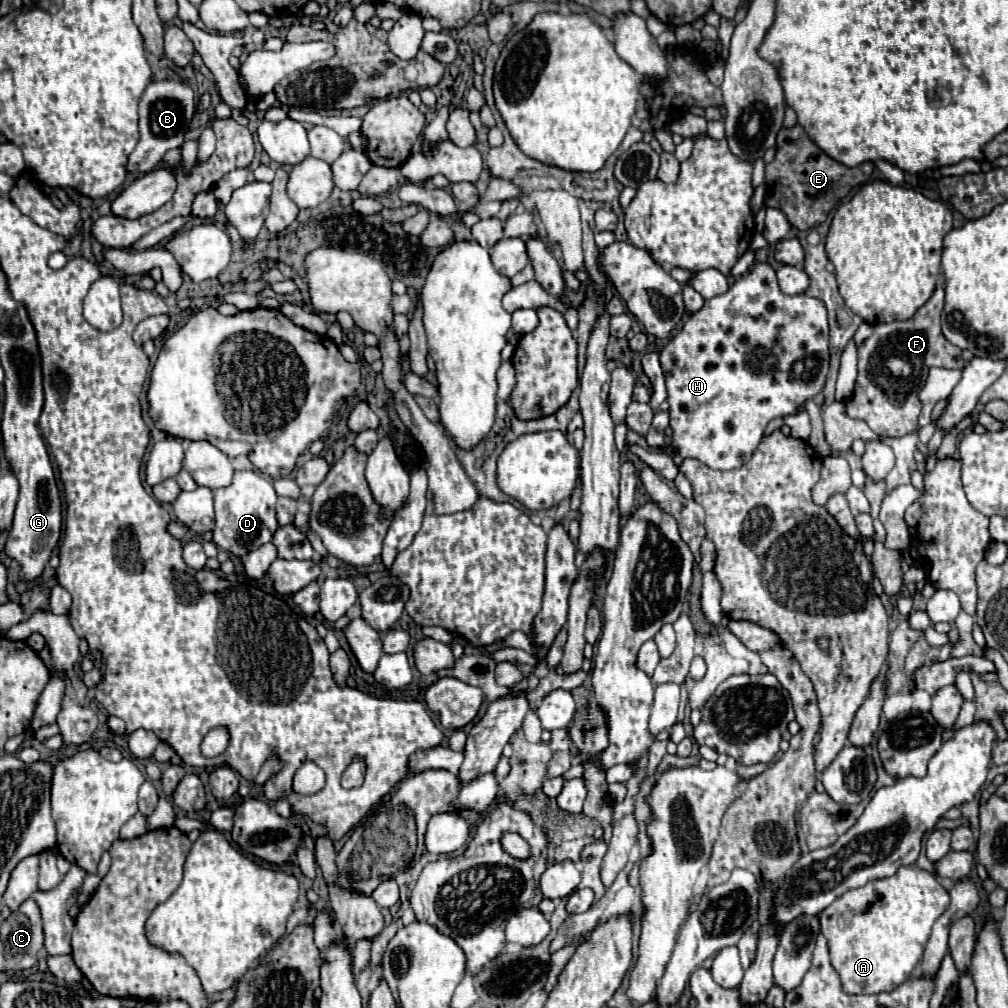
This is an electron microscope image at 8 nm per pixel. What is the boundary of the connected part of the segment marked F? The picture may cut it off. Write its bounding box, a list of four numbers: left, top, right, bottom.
[846,282,964,438]

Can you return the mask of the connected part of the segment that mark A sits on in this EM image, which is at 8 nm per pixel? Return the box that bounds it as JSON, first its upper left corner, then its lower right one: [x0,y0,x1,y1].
[822,866,950,994]

